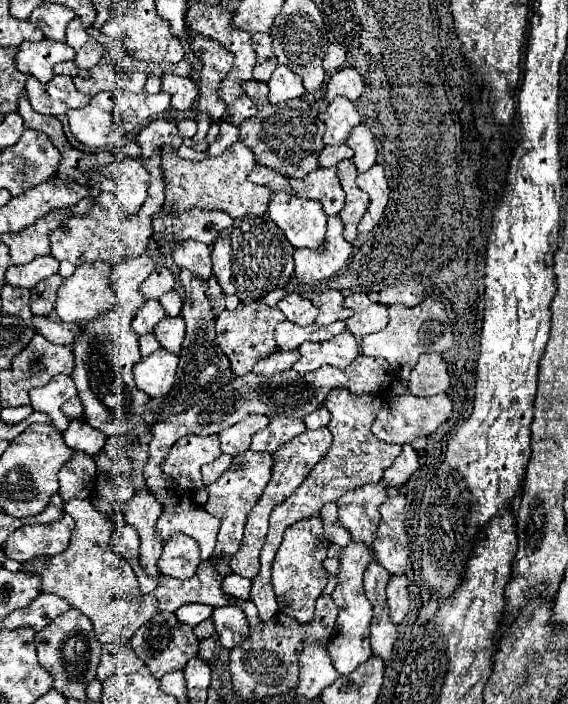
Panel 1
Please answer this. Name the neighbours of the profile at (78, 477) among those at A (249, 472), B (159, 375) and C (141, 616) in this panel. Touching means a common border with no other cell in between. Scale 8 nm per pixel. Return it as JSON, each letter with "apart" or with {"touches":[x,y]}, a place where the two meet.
{"A":"apart","B":"apart","C":{"touches":[78,498]}}

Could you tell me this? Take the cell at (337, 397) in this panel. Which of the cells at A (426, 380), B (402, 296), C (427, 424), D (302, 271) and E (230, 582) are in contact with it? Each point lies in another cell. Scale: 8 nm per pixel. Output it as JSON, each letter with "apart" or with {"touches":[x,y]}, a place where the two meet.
{"A":"apart","B":"apart","C":{"touches":[373,422]},"D":"apart","E":{"touches":[250,589]}}

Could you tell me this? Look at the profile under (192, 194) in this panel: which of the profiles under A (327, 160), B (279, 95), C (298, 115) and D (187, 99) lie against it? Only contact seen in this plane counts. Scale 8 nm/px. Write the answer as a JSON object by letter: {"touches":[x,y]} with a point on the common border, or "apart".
{"A":"apart","B":"apart","C":{"touches":[249,149]},"D":"apart"}

